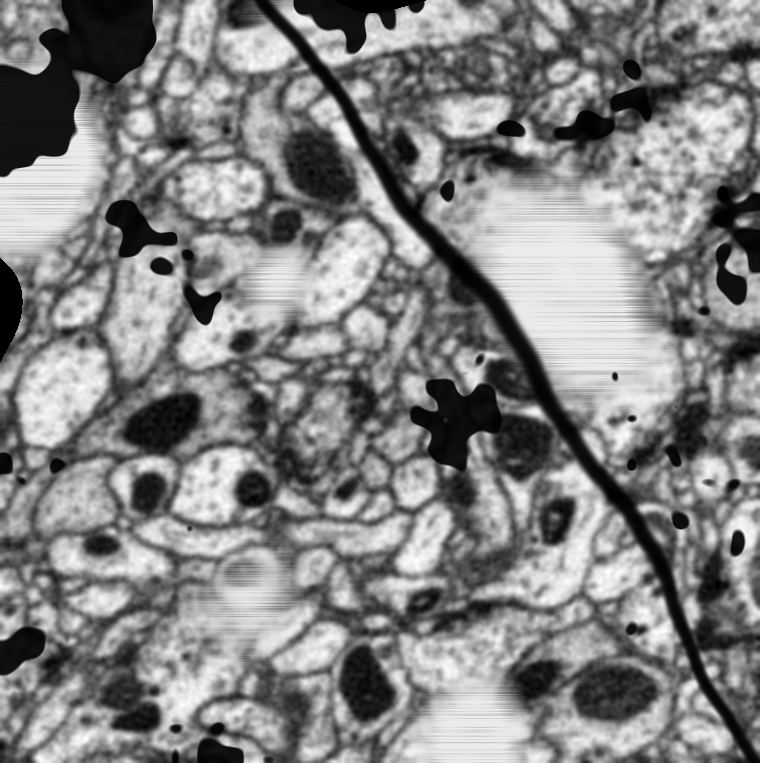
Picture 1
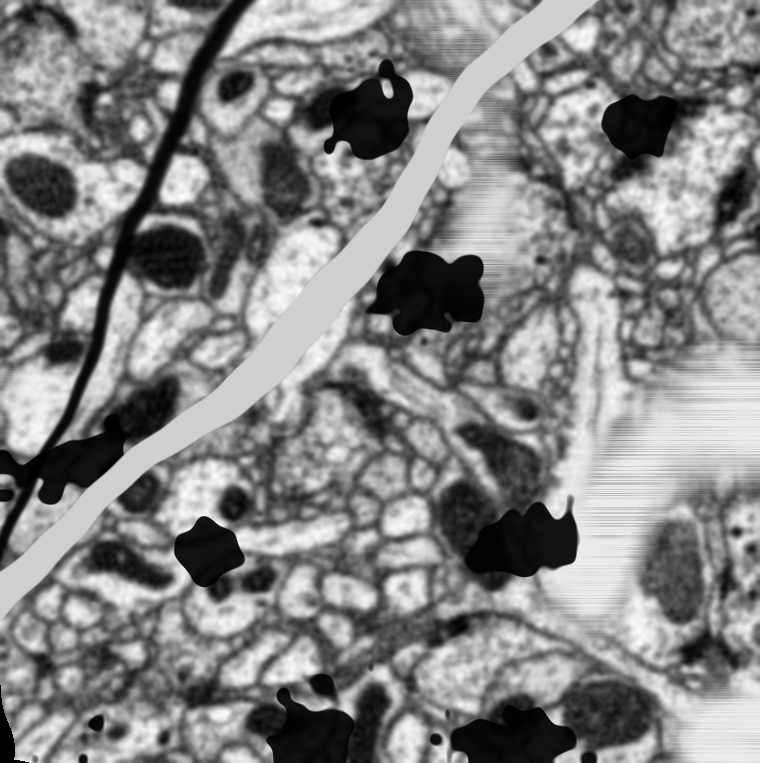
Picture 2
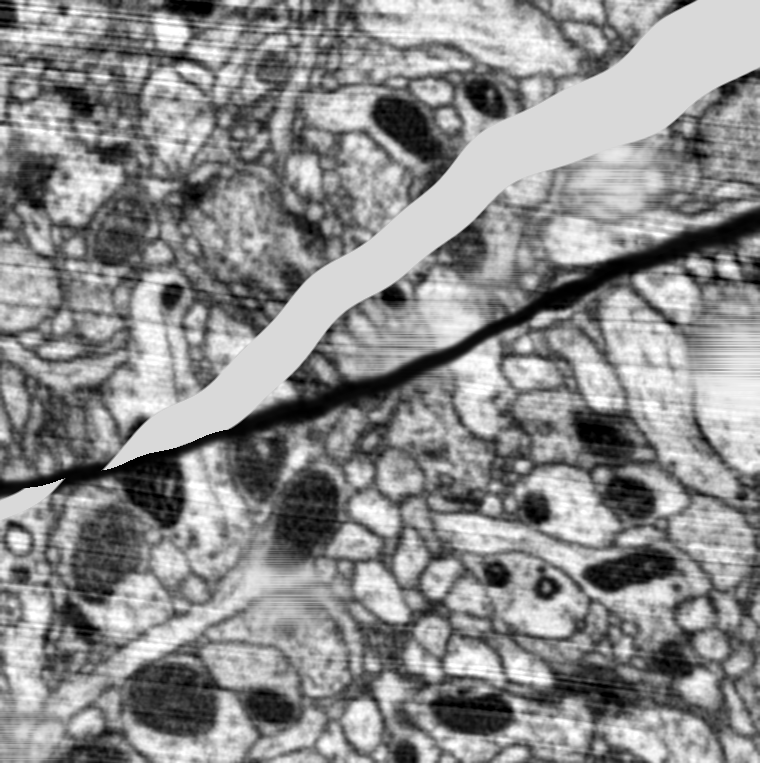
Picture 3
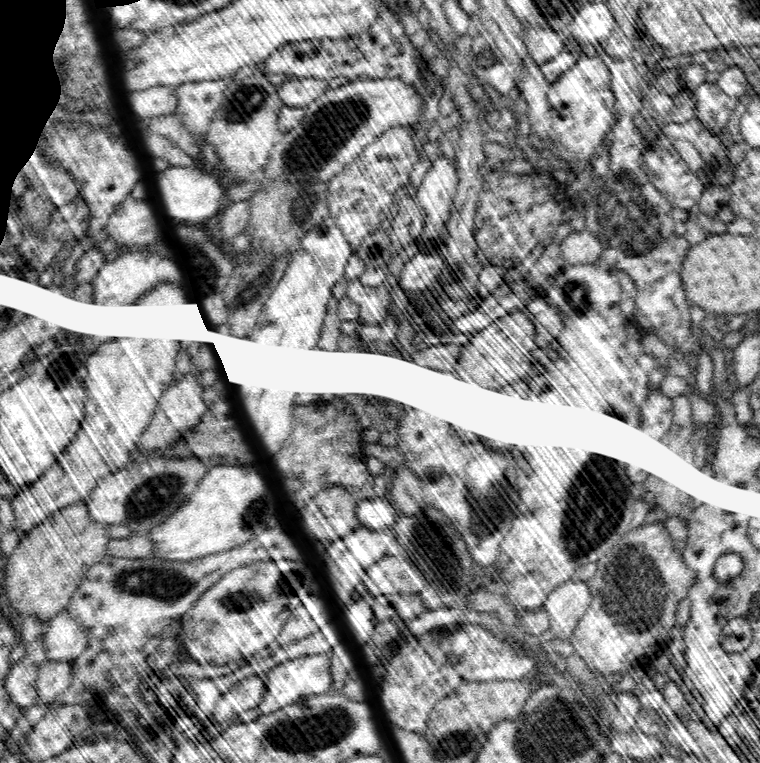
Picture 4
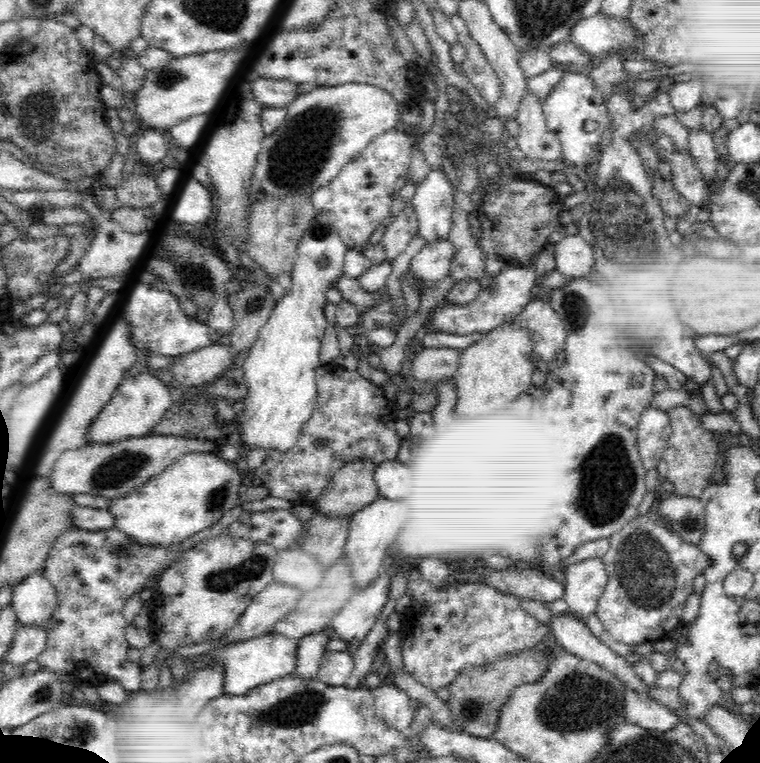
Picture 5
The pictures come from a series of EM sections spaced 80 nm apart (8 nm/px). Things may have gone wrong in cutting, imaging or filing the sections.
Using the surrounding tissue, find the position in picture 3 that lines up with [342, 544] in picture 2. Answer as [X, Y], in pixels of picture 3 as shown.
[429, 537]

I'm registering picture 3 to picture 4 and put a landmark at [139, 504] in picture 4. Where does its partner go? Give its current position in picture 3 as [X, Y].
[644, 500]

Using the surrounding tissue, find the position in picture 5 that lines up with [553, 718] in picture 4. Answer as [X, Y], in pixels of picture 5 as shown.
[578, 688]

